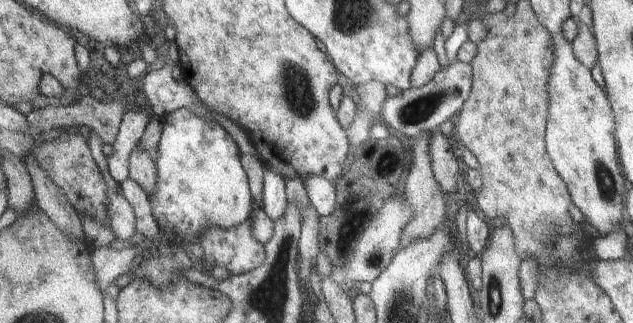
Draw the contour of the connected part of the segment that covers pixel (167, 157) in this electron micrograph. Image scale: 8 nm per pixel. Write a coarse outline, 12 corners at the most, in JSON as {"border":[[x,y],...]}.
{"border":[[168,114],[149,198],[174,249],[254,208],[238,142]]}

